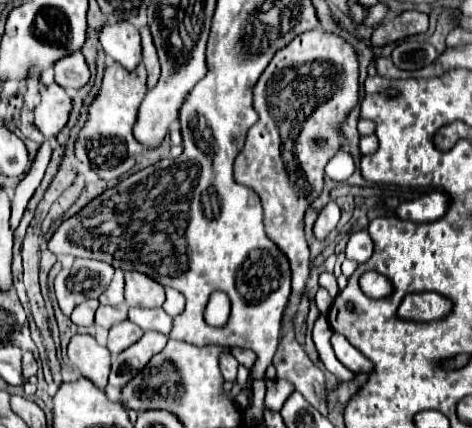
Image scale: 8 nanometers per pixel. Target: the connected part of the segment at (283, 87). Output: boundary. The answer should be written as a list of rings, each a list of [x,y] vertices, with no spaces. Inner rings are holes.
[[[322,28],[300,34],[288,46],[284,46],[282,50],[276,52],[276,56],[272,58],[272,62],[268,64],[268,68],[264,70],[264,74],[256,82],[256,86],[254,86],[254,110],[258,112],[260,118],[248,130],[246,146],[242,148],[242,152],[236,158],[236,164],[234,164],[234,178],[240,184],[258,192],[262,206],[264,206],[266,234],[288,256],[290,268],[292,268],[292,296],[290,296],[288,312],[284,316],[282,340],[280,340],[280,346],[278,346],[276,356],[274,356],[274,366],[278,372],[276,378],[292,382],[294,388],[298,392],[302,392],[302,396],[310,404],[312,404],[312,384],[320,384],[326,392],[326,380],[324,380],[322,370],[306,356],[304,348],[294,340],[294,332],[292,332],[292,312],[298,306],[302,290],[306,288],[306,280],[310,276],[310,252],[308,252],[308,244],[304,238],[304,212],[310,208],[310,204],[320,196],[320,192],[324,188],[324,176],[326,176],[324,166],[344,146],[344,134],[340,132],[340,124],[346,120],[350,110],[358,104],[358,100],[360,100],[358,88],[360,88],[360,84],[358,84],[358,54],[356,54],[352,44],[348,44],[342,36],[324,32]],[[316,138],[324,138],[324,144],[316,146],[314,144]]]

